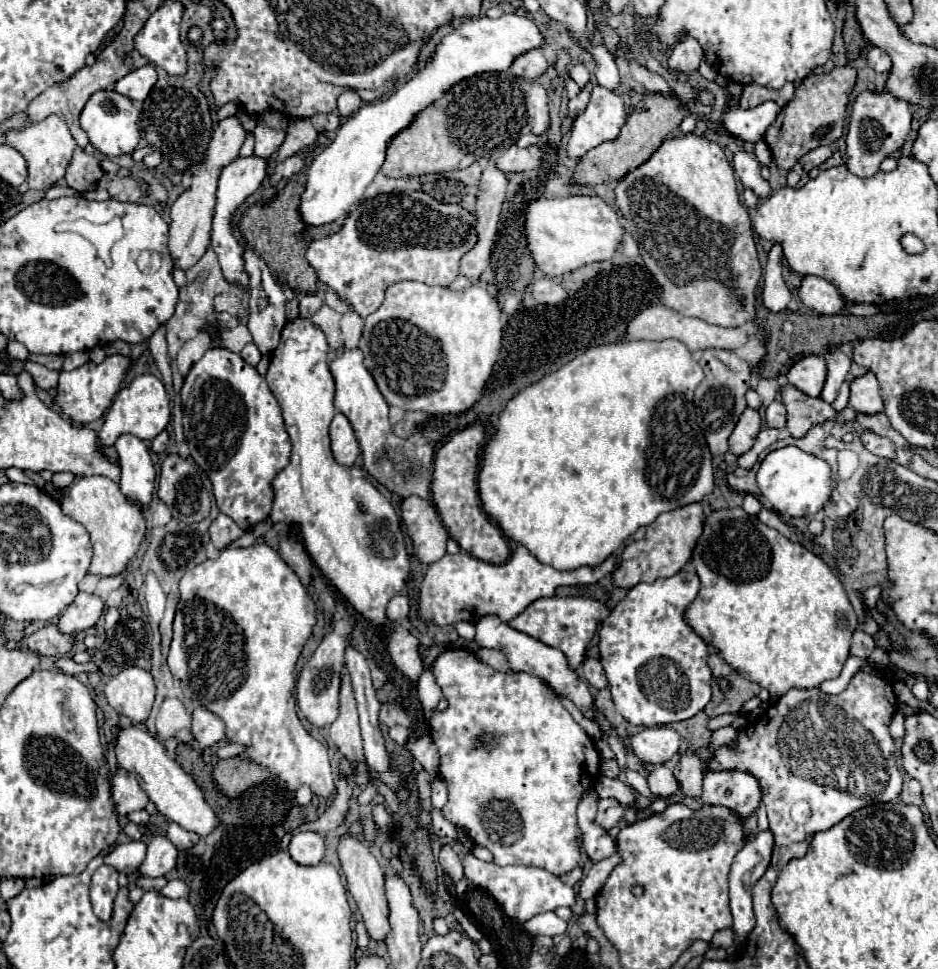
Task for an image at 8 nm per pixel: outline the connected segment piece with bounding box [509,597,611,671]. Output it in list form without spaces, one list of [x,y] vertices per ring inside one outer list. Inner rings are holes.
[[[549,597],[549,599],[537,599],[533,601],[519,617],[511,619],[509,625],[521,633],[527,633],[535,637],[537,641],[549,645],[549,647],[559,647],[563,655],[569,661],[569,669],[577,669],[583,659],[589,641],[593,639],[599,623],[611,613],[611,607],[607,607],[601,601],[595,599],[583,599],[583,597]]]

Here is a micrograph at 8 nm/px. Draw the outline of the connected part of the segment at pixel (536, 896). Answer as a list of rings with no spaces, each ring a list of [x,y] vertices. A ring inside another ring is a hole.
[[[441,839],[441,843],[449,843],[457,855],[463,861],[465,867],[465,875],[469,877],[469,883],[485,887],[495,899],[497,903],[503,907],[503,911],[519,921],[525,923],[531,917],[545,913],[545,911],[555,911],[557,907],[573,907],[577,901],[577,891],[569,885],[565,885],[559,877],[555,877],[553,873],[547,873],[545,869],[537,869],[537,867],[525,867],[525,865],[511,865],[511,867],[499,867],[495,863],[483,863],[479,859],[475,859],[471,853],[465,853],[461,845],[457,845],[451,839]]]

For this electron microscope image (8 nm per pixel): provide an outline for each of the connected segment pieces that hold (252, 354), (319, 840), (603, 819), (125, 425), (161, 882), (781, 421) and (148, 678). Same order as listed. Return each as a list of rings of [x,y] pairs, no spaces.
[[[245,345],[243,347],[243,351],[241,351],[241,357],[251,365],[251,367],[255,367],[259,361],[261,361],[261,353],[259,353],[259,349],[257,349],[257,345]]]
[[[313,831],[295,833],[289,843],[289,855],[301,865],[317,865],[325,855],[323,837]]]
[[[601,799],[599,801],[599,811],[597,811],[597,825],[601,825],[603,829],[613,829],[615,825],[619,825],[625,819],[627,809],[615,801],[615,799]]]
[[[149,373],[147,375],[137,375],[115,397],[115,401],[109,409],[109,415],[105,417],[103,429],[99,433],[101,445],[111,447],[121,433],[131,433],[131,435],[135,435],[143,441],[151,441],[167,427],[169,419],[171,419],[171,403],[169,403],[167,391],[163,387],[163,381],[155,375],[149,375]]]
[[[139,877],[139,879],[137,879],[137,885],[141,885],[145,891],[149,891],[149,889],[161,889],[161,887],[165,887],[165,883],[167,883],[165,877],[157,877],[157,879]]]
[[[773,401],[773,403],[767,407],[765,421],[767,421],[767,425],[769,425],[769,427],[773,427],[773,429],[785,429],[787,411],[785,411],[783,403],[779,403],[779,401]]]
[[[127,667],[119,675],[115,675],[107,685],[105,685],[105,695],[109,705],[123,717],[129,717],[133,723],[147,721],[153,699],[155,699],[155,681],[153,675],[141,667]]]

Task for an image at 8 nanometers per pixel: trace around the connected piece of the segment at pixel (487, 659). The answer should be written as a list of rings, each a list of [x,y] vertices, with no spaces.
[[[479,649],[475,655],[477,655],[483,663],[491,665],[493,669],[499,669],[499,671],[503,671],[503,673],[515,673],[515,671],[509,667],[507,657],[505,657],[501,651],[497,651],[497,649]]]

